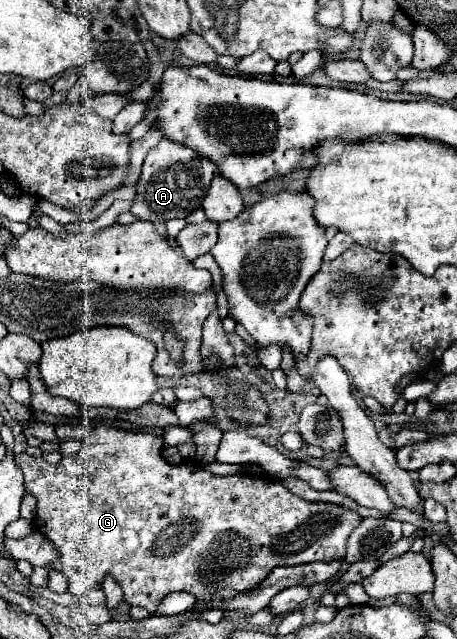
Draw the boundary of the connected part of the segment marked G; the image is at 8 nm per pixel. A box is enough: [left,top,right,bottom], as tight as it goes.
[16,424,362,614]

